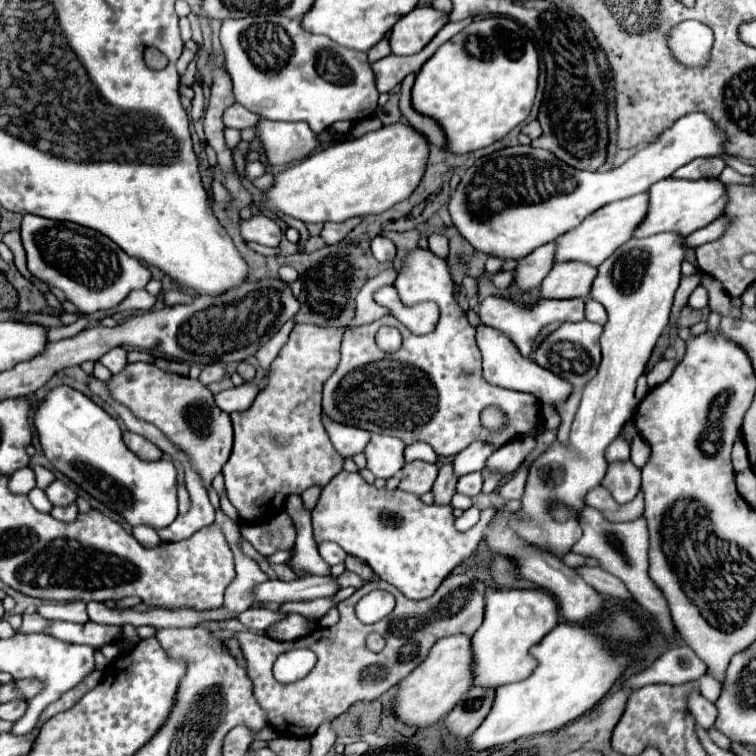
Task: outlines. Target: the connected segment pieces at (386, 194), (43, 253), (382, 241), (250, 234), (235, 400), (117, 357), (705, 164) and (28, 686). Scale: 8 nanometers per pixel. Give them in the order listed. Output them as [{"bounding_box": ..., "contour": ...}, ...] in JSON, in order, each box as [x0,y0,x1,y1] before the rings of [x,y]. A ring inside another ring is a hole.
[{"bounding_box":[260,123,428,223],"contour":[[[400,123],[386,125],[386,127],[380,127],[378,131],[366,133],[360,139],[330,143],[328,147],[322,147],[320,151],[310,155],[308,159],[276,173],[272,187],[262,193],[260,205],[274,219],[278,219],[276,217],[278,213],[284,213],[304,223],[340,223],[350,217],[376,215],[404,201],[416,189],[416,185],[422,179],[426,159],[428,159],[428,143],[422,135],[418,135],[412,127],[406,127]]]},{"bounding_box":[20,215,150,315],"contour":[[[24,215],[20,233],[28,257],[28,271],[64,291],[66,299],[74,303],[82,315],[114,309],[130,291],[144,289],[150,281],[150,271],[138,259],[126,255],[112,239],[94,229],[38,215]]]},{"bounding_box":[372,235,396,263],"contour":[[[380,235],[380,237],[374,237],[374,239],[372,239],[372,253],[374,253],[374,257],[376,257],[380,263],[390,263],[390,261],[394,261],[396,247],[394,247],[392,239]]]},{"bounding_box":[240,215,282,247],"contour":[[[254,215],[248,221],[240,221],[240,231],[244,241],[266,245],[266,247],[278,247],[282,239],[280,225],[266,215]]]},{"bounding_box":[216,383,258,413],"contour":[[[244,383],[240,387],[232,387],[232,389],[226,389],[226,391],[218,393],[216,405],[226,413],[244,411],[244,409],[250,407],[250,403],[256,399],[256,395],[258,395],[258,385]]]},{"bounding_box":[98,347,126,373],"contour":[[[114,347],[114,349],[110,349],[106,355],[102,355],[98,361],[100,361],[104,367],[108,367],[110,373],[118,373],[118,371],[122,371],[122,367],[126,365],[126,349]]]},{"bounding_box":[674,157,724,179],"contour":[[[700,157],[690,161],[686,167],[678,169],[674,173],[674,179],[706,179],[706,177],[718,177],[718,173],[724,169],[724,161],[720,157]]]},{"bounding_box":[14,679,42,699],"contour":[[[24,679],[24,681],[14,681],[20,689],[20,693],[26,697],[26,699],[32,699],[40,689],[42,689],[42,683],[36,681],[36,679]]]}]

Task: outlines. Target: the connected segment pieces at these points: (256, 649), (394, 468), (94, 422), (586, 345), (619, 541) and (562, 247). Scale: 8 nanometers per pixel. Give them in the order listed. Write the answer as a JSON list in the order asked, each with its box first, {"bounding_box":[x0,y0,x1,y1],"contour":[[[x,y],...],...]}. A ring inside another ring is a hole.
[{"bounding_box":[236,575,486,737],"contour":[[[450,575],[442,581],[438,591],[428,599],[408,599],[396,587],[386,581],[366,583],[362,589],[354,591],[348,599],[336,605],[340,621],[330,627],[316,627],[310,635],[296,641],[274,641],[262,633],[236,633],[240,649],[246,659],[246,673],[254,683],[254,697],[258,705],[268,715],[268,725],[280,737],[312,737],[322,721],[330,721],[342,715],[356,701],[374,701],[404,679],[416,665],[420,665],[430,647],[448,635],[472,635],[484,615],[484,593],[486,585],[472,579],[470,575]],[[374,589],[384,589],[396,597],[394,611],[374,625],[364,625],[354,617],[354,605],[360,597]],[[370,633],[380,633],[386,641],[380,653],[372,653],[366,647],[366,637]],[[306,647],[318,655],[316,667],[300,681],[278,683],[272,677],[272,665],[276,657],[284,651]]]},{"bounding_box":[366,435,404,479],"contour":[[[372,435],[366,457],[368,457],[368,469],[374,473],[374,477],[390,479],[400,473],[404,467],[404,443],[398,441],[398,437],[390,435]]]},{"bounding_box":[34,385,178,531],"contour":[[[58,385],[50,389],[44,399],[34,409],[34,429],[38,433],[42,451],[46,459],[64,473],[70,481],[74,481],[80,489],[84,489],[88,495],[104,503],[108,509],[116,511],[128,525],[138,527],[146,525],[154,531],[168,527],[176,515],[178,515],[178,497],[176,497],[176,467],[172,461],[160,459],[160,461],[142,461],[134,451],[130,451],[122,441],[122,431],[102,407],[98,407],[94,401],[90,401],[80,391]]]},{"bounding_box":[532,321,602,387],"contour":[[[580,321],[580,323],[562,323],[558,329],[554,329],[532,353],[534,363],[540,367],[546,367],[548,371],[556,373],[558,377],[570,381],[574,387],[584,387],[598,371],[600,365],[600,335],[602,325]]]},{"bounding_box":[572,507,680,643],"contour":[[[586,507],[580,513],[580,527],[582,527],[584,533],[582,533],[582,539],[572,547],[572,551],[598,559],[602,569],[606,569],[608,573],[612,573],[620,581],[624,581],[624,585],[630,589],[630,593],[640,603],[640,607],[646,609],[656,619],[662,635],[668,641],[674,639],[674,641],[680,643],[680,637],[674,629],[674,623],[670,621],[666,597],[662,597],[662,591],[648,577],[648,529],[646,529],[646,519],[638,517],[634,521],[626,521],[626,523],[610,523],[602,517],[600,511]]]},{"bounding_box":[554,193,648,267],"contour":[[[640,193],[634,197],[622,199],[618,203],[604,205],[602,209],[594,211],[578,227],[574,227],[574,229],[562,233],[562,237],[554,239],[554,245],[556,245],[554,263],[558,263],[558,261],[582,261],[586,265],[598,267],[606,257],[610,257],[622,243],[626,243],[632,237],[636,225],[646,215],[646,203],[648,203],[648,193]]]}]

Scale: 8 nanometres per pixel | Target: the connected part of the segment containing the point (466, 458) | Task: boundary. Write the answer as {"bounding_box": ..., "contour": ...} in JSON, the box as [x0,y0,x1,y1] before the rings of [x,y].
{"bounding_box":[452,441,494,477],"contour":[[[476,441],[476,443],[468,445],[452,461],[454,475],[456,477],[462,477],[462,475],[468,475],[468,473],[474,473],[474,471],[482,471],[484,469],[484,463],[492,455],[492,451],[494,451],[492,445],[488,445],[484,441]]]}

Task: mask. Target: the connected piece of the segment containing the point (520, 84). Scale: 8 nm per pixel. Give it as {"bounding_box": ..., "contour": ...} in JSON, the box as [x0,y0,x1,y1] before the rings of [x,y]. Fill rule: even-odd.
{"bounding_box":[412,17,538,153],"contour":[[[506,17],[474,19],[422,65],[412,87],[412,107],[442,127],[448,153],[470,153],[500,141],[528,117],[538,71],[538,53],[524,27]]]}

